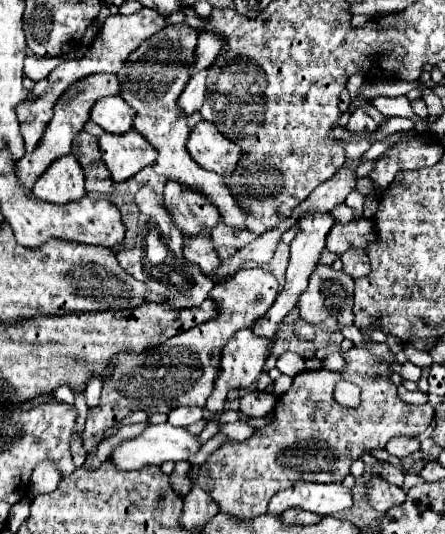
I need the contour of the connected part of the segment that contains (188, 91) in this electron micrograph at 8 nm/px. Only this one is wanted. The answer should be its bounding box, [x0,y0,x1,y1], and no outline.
[177,70,207,114]

